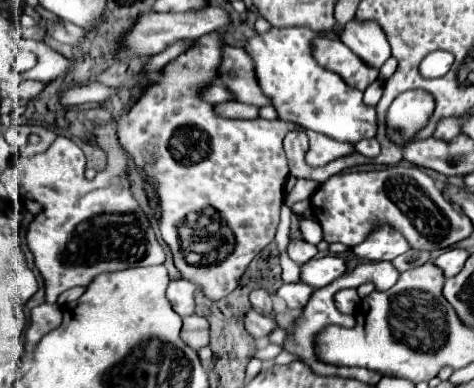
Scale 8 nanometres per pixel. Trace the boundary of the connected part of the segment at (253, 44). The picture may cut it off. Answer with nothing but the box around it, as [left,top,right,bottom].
[245,28,377,142]

